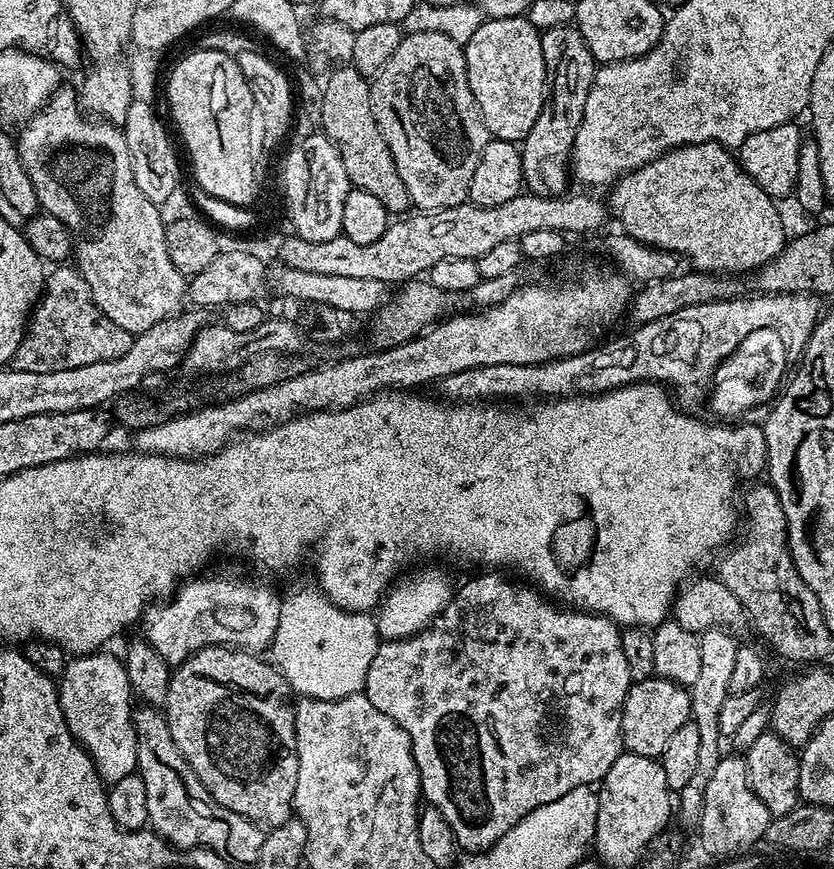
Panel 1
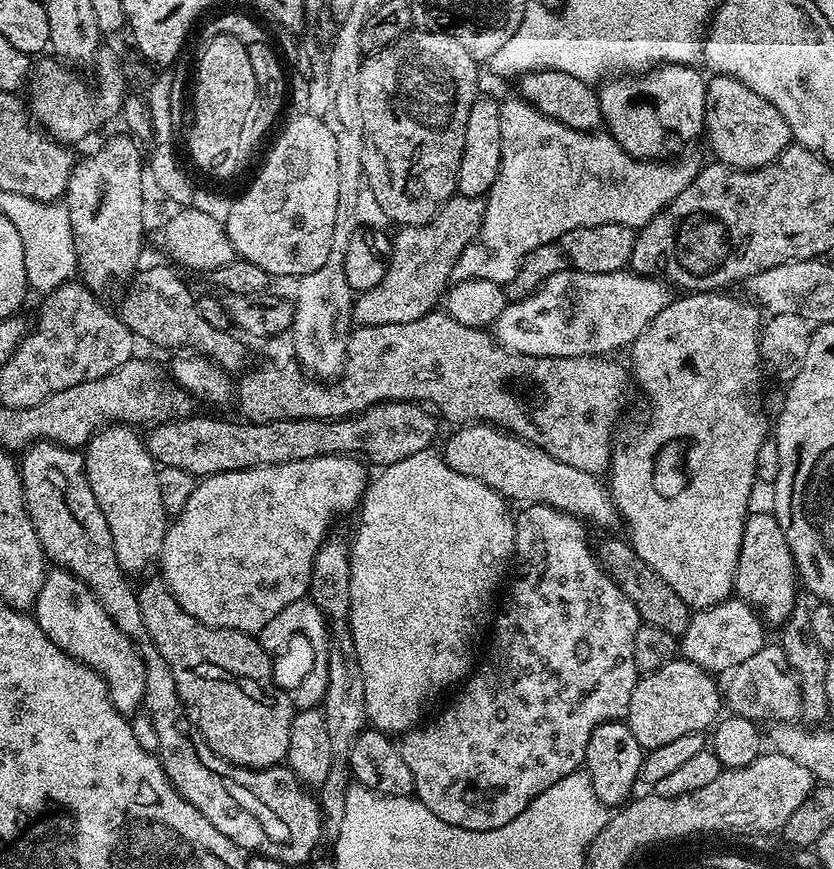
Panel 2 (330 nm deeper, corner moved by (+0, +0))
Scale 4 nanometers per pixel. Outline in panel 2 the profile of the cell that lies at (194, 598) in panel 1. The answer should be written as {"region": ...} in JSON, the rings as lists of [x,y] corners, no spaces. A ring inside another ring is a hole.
{"region":[[[337,454],[335,456],[315,456],[309,460],[295,460],[294,462],[282,462],[281,464],[267,464],[261,468],[243,468],[233,472],[219,472],[213,476],[203,477],[195,485],[189,500],[178,515],[169,523],[168,533],[164,539],[164,545],[158,557],[158,565],[164,573],[162,579],[172,591],[172,597],[179,602],[182,610],[190,614],[198,622],[202,622],[211,628],[237,628],[239,632],[259,634],[286,606],[305,599],[309,595],[312,582],[312,563],[318,554],[318,550],[324,545],[329,535],[328,527],[332,524],[332,516],[340,511],[348,512],[357,507],[364,499],[364,489],[370,483],[370,475],[366,469],[365,461],[352,454]]]}

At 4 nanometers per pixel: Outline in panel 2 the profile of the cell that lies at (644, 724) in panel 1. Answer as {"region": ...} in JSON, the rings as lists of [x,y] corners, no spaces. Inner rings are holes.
{"region":[[[683,658],[671,660],[669,664],[653,672],[643,673],[630,694],[630,710],[626,717],[626,723],[634,738],[638,738],[643,748],[651,750],[658,746],[666,746],[666,742],[674,742],[674,738],[682,738],[685,734],[707,733],[717,723],[722,712],[722,688],[712,680],[715,679],[704,669]]]}

